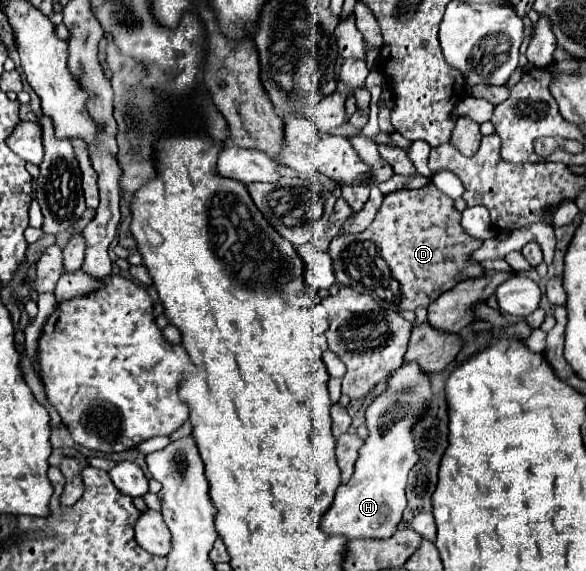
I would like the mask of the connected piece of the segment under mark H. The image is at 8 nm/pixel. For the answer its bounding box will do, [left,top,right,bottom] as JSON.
[321,364,431,538]

